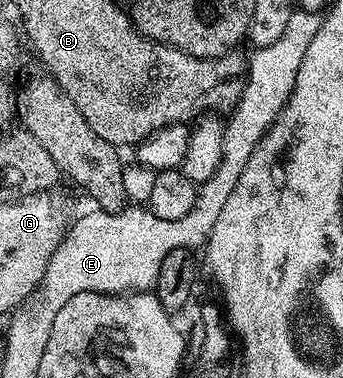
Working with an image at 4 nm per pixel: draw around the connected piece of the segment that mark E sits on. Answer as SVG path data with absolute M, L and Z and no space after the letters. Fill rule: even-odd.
M280 38L267 48L250 53L247 58L247 77L245 88L241 93L241 99L233 107L228 115L228 122L224 125L225 136L219 168L206 182L200 183L197 191L197 199L191 209L180 216L162 216L149 208L126 208L123 210L103 210L93 208L90 214L85 214L77 223L70 225L65 231L65 238L58 245L57 251L51 256L51 260L45 269L45 275L41 278L41 284L36 290L41 294L41 306L45 306L45 290L65 290L67 297L87 290L100 290L103 294L123 294L129 291L144 291L152 287L159 276L159 264L163 264L163 256L175 248L201 248L209 241L209 233L219 220L219 212L223 212L223 204L227 204L228 197L235 190L235 184L239 184L239 176L243 176L243 168L247 168L247 160L251 152L259 144L259 140L268 132L274 120L281 115L285 101L293 90L297 79L297 73L301 65L297 58L301 55L301 46L309 46L301 42L301 38Z

